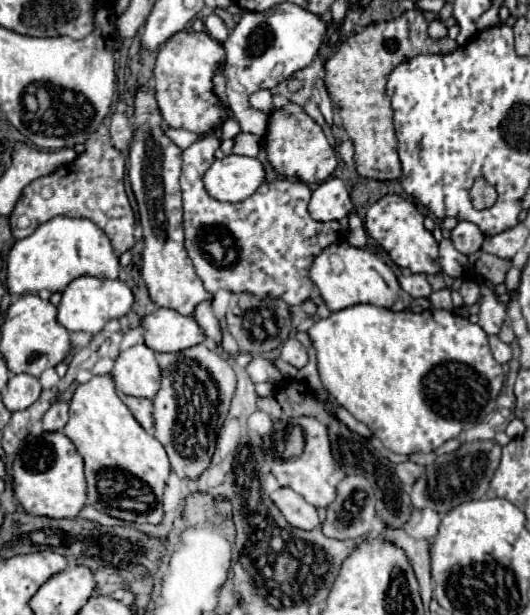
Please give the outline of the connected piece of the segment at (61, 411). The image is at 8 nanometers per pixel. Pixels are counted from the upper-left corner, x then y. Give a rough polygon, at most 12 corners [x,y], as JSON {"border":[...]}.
{"border":[[57,401],[43,415],[43,431],[55,433],[67,425],[69,405]]}

